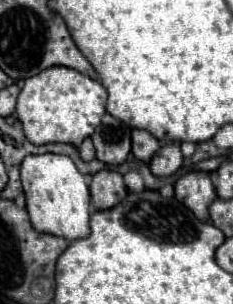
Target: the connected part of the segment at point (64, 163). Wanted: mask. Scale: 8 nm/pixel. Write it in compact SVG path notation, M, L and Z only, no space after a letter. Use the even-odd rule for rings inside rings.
M62 154L26 156L20 166L26 210L36 232L62 236L70 242L90 234L90 190L74 162Z

